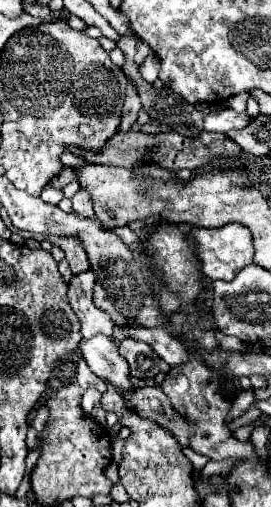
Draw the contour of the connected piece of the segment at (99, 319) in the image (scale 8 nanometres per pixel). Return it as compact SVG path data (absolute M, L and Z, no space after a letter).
M91 270L77 274L69 282L69 304L75 310L79 322L81 322L81 334L83 338L91 338L93 334L105 334L113 336L113 322L105 314L105 310L97 308L93 302L93 282L95 274Z

